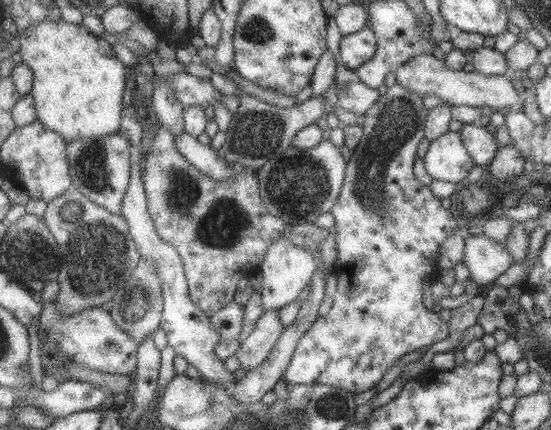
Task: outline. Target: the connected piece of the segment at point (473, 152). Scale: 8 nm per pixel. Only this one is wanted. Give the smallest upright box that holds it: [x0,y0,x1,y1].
[457,123,498,168]

